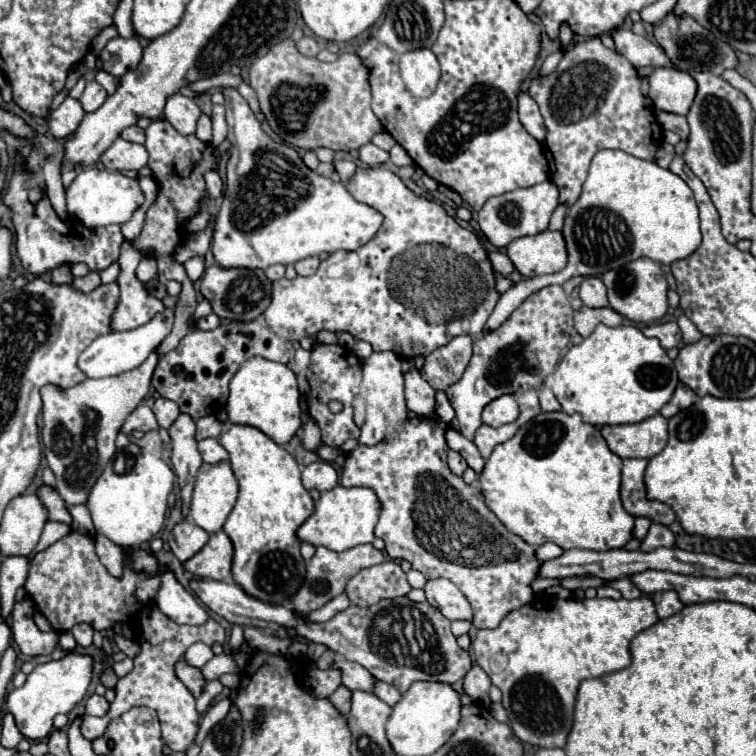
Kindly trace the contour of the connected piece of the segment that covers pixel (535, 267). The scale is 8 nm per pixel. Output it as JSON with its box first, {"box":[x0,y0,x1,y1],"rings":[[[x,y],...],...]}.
{"box":[507,231,567,277],"rings":[[[541,231],[533,237],[519,237],[507,245],[507,255],[525,277],[557,273],[567,265],[567,249],[561,231]]]}

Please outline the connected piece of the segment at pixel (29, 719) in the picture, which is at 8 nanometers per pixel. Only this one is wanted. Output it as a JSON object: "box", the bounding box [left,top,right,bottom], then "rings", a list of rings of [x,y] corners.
{"box":[7,651,93,741],"rings":[[[77,651],[65,653],[65,657],[57,661],[47,661],[37,665],[33,673],[27,677],[25,685],[13,689],[7,695],[7,709],[15,715],[17,727],[23,733],[23,737],[31,741],[45,739],[53,731],[53,717],[57,713],[69,713],[79,701],[84,699],[91,683],[92,671],[93,657]]]}

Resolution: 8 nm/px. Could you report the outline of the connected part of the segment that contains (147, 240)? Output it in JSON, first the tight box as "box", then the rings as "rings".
{"box":[133,121,217,255],"rings":[[[153,121],[145,129],[147,141],[145,147],[149,151],[149,167],[153,169],[153,177],[159,183],[159,197],[151,205],[145,217],[145,227],[141,235],[133,241],[137,249],[141,249],[145,255],[155,253],[155,249],[167,249],[169,255],[175,253],[179,247],[179,225],[183,227],[187,219],[197,213],[199,201],[207,195],[203,173],[211,167],[215,169],[217,159],[213,157],[213,147],[199,141],[195,135],[179,135],[169,121]]]}

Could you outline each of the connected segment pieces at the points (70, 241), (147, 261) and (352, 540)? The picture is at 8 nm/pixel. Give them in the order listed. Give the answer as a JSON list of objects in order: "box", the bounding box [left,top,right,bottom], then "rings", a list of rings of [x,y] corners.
[{"box":[3,155,123,275],"rings":[[[19,155],[15,163],[15,173],[11,177],[11,183],[3,199],[5,199],[5,205],[13,209],[13,227],[17,233],[17,255],[23,267],[31,275],[41,275],[45,271],[55,269],[61,263],[87,263],[91,271],[103,271],[113,261],[117,261],[119,247],[123,243],[119,225],[87,229],[79,221],[61,221],[47,197],[43,197],[37,205],[31,205],[27,201],[27,191],[31,189],[27,179],[29,179],[29,173],[23,169],[23,157]]]},{"box":[135,257,157,283],"rings":[[[143,257],[141,263],[139,263],[139,267],[137,267],[137,271],[135,271],[135,275],[137,275],[137,279],[139,279],[141,283],[147,283],[147,281],[151,281],[153,277],[157,277],[155,259],[153,259],[153,257]]]},{"box":[297,485,381,551],"rings":[[[337,485],[335,489],[323,491],[321,499],[315,503],[315,513],[299,527],[297,535],[301,541],[311,543],[315,547],[323,545],[331,551],[347,551],[361,543],[373,543],[375,539],[375,525],[379,519],[381,503],[377,493],[369,487],[343,487]]]}]

